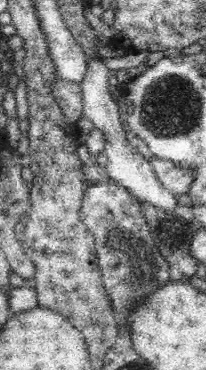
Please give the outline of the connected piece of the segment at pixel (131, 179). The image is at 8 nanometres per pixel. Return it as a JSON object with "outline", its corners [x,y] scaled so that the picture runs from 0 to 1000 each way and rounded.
{"outline":[[[476,146],[461,159],[427,162],[422,192],[388,230],[393,251],[403,254],[398,286],[408,314],[456,332],[461,346],[485,349],[505,359],[505,457],[529,470],[529,478],[549,478],[549,486],[568,489],[573,500],[602,503],[665,541],[723,549],[801,573],[850,573],[850,565],[864,559],[850,527],[825,522],[767,489],[752,462],[738,457],[738,441],[675,416],[665,403],[646,400],[607,370],[597,330],[578,314],[578,286],[568,286],[563,268],[534,259],[539,235],[519,222],[544,192],[500,173],[495,162],[500,157]]]}

